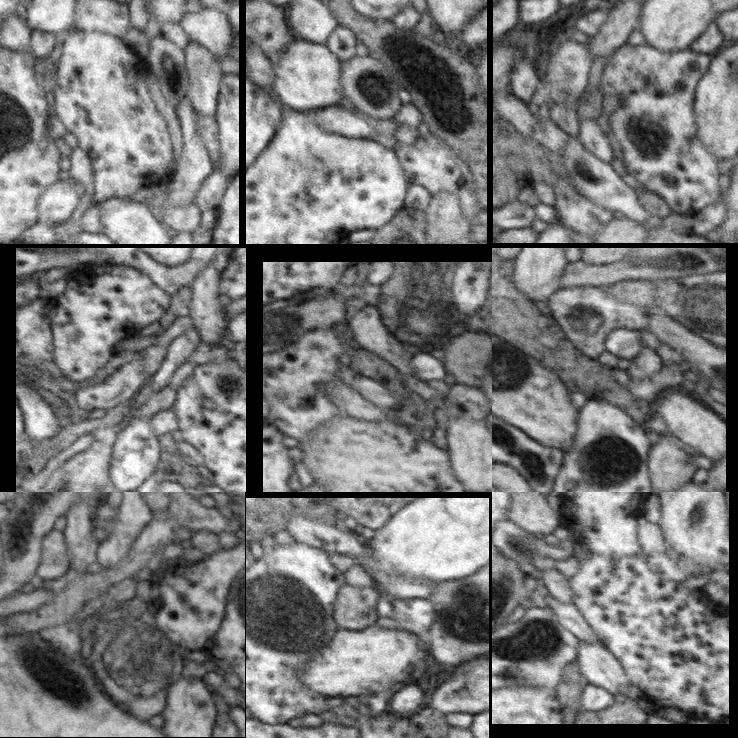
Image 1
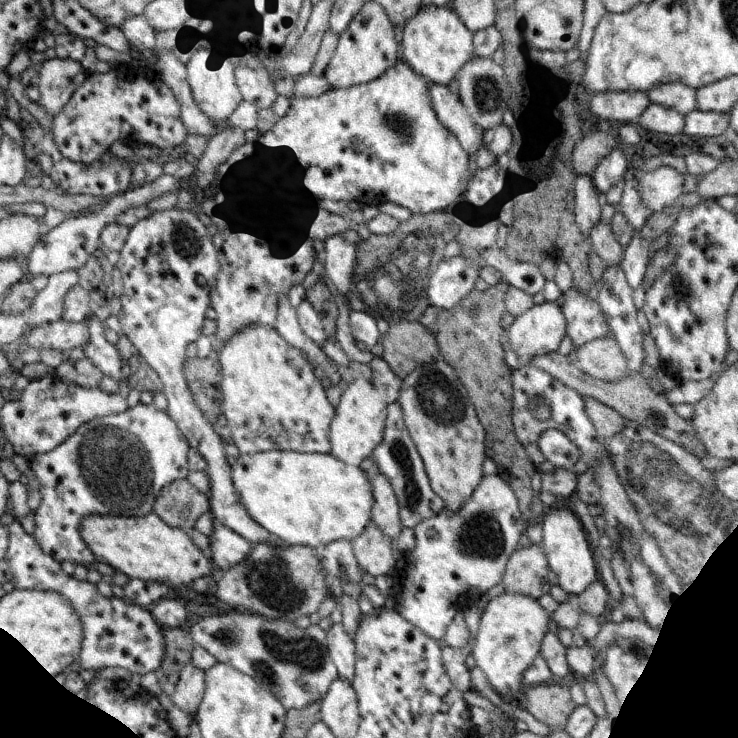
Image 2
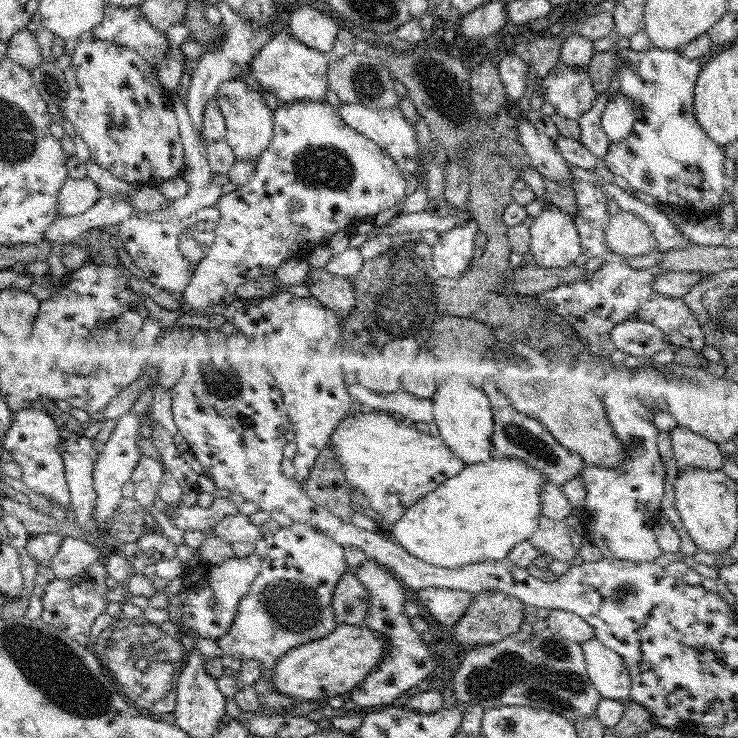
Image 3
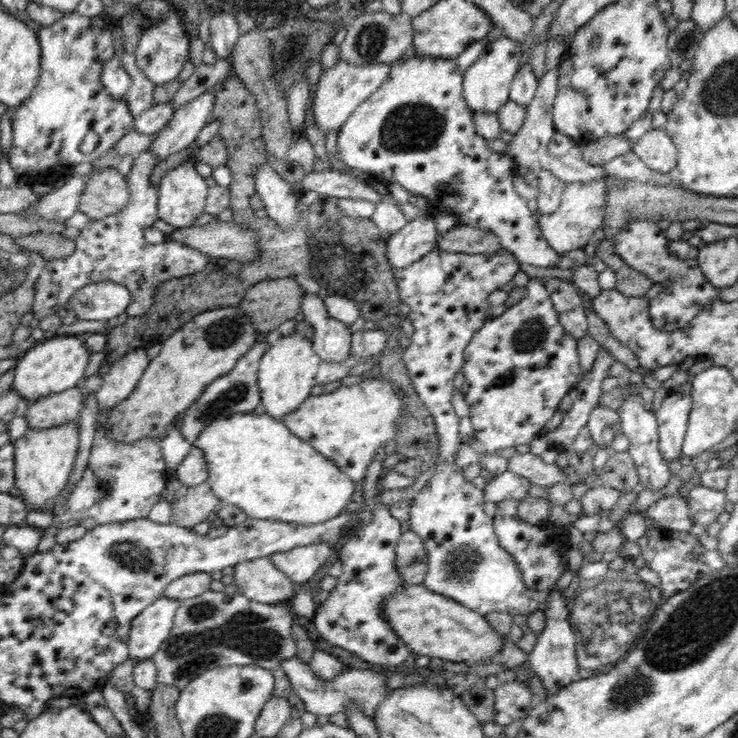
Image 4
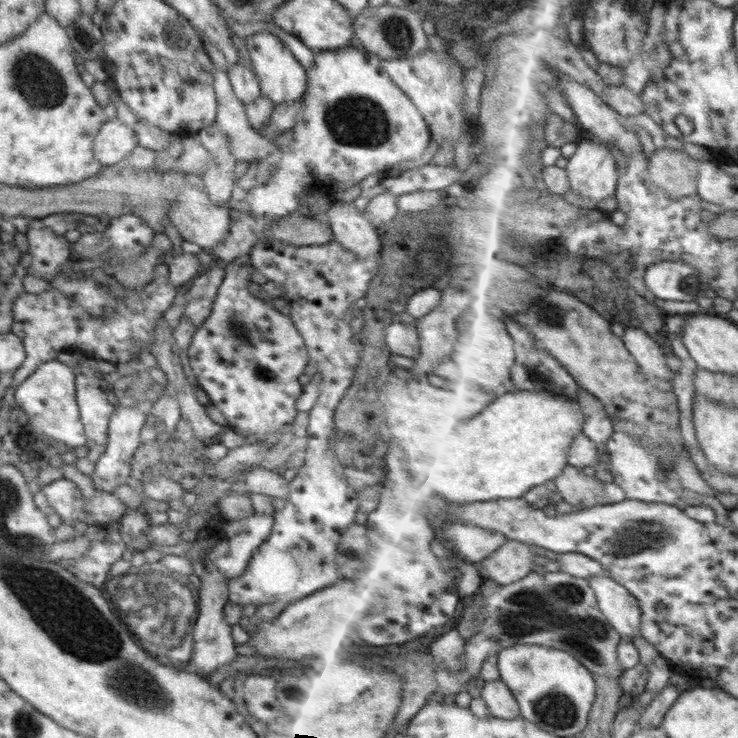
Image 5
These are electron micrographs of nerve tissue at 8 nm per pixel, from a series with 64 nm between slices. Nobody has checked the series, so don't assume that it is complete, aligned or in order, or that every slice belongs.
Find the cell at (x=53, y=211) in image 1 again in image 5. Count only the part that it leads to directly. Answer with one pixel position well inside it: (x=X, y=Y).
(x=116, y=142)

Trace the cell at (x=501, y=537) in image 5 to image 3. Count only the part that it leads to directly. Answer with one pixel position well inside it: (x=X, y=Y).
(x=448, y=606)

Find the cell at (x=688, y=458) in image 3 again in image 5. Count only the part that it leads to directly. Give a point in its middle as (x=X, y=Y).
(x=729, y=389)

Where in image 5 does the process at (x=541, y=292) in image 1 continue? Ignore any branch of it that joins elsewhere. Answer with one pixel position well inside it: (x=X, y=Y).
(x=591, y=171)

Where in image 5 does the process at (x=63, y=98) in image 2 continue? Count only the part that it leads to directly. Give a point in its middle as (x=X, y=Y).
(x=47, y=248)

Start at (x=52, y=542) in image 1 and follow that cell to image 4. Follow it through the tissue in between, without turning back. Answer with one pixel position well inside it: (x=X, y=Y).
(x=670, y=513)

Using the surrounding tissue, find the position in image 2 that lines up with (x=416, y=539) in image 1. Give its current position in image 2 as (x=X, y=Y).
(x=269, y=483)

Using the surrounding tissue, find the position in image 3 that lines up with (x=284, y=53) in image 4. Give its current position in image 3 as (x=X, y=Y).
(x=452, y=92)

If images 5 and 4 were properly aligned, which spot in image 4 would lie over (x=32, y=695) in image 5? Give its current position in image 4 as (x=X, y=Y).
(x=734, y=702)

